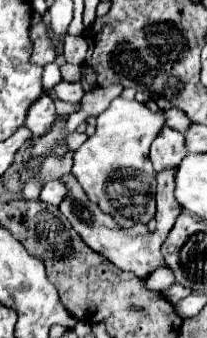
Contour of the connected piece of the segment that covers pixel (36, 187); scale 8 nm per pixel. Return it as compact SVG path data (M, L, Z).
M32 173L30 181L28 181L28 183L24 185L24 189L22 189L24 199L26 199L26 201L30 201L30 199L38 199L38 191L40 191L40 187L42 187L42 183L36 183L36 181L34 181L34 173Z

